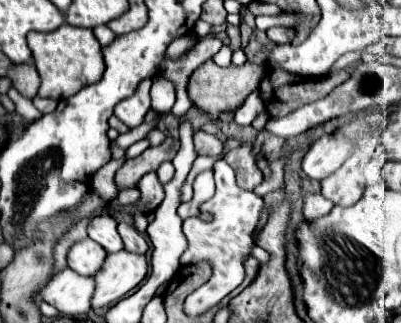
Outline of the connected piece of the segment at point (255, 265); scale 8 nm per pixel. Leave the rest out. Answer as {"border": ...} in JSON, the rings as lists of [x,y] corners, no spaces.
{"border":[[[249,259],[249,273],[245,273],[245,281],[235,289],[235,295],[239,295],[239,293],[251,283],[251,279],[255,279],[257,269],[259,269],[259,261],[257,261],[257,259]]]}

